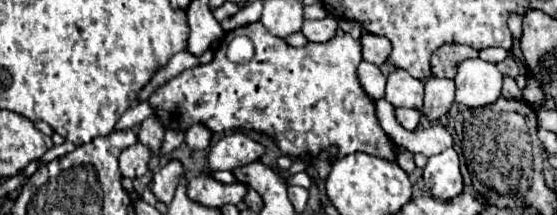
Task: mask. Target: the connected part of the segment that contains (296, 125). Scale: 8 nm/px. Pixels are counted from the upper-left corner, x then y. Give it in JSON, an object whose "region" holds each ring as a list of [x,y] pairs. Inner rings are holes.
{"region":[[[259,21],[229,31],[223,39],[211,63],[185,69],[163,87],[159,87],[149,103],[155,109],[155,115],[163,123],[165,129],[187,131],[193,123],[207,125],[213,133],[225,133],[231,129],[253,129],[277,139],[279,149],[287,157],[303,159],[309,155],[317,157],[321,151],[327,151],[331,145],[339,147],[337,155],[329,155],[329,161],[337,161],[351,153],[369,153],[381,159],[395,161],[395,145],[385,135],[375,115],[375,101],[363,91],[357,79],[357,65],[361,63],[361,45],[359,39],[353,39],[349,33],[341,37],[333,37],[327,43],[307,43],[305,47],[289,47],[281,37],[271,35]],[[235,35],[245,35],[255,45],[255,55],[247,63],[233,63],[227,59],[227,45]]]}

